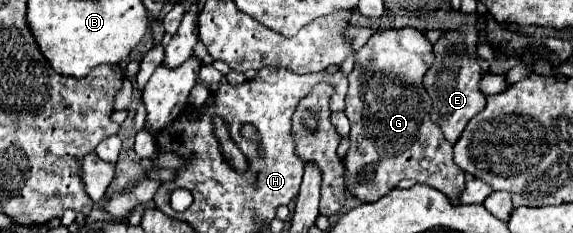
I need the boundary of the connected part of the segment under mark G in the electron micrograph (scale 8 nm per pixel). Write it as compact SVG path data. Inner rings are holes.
M392 29L368 39L368 43L356 53L356 63L352 73L348 75L350 89L346 95L346 117L352 123L350 129L350 151L344 157L346 165L346 189L350 195L360 201L376 201L382 199L388 191L396 187L400 179L414 179L416 183L430 185L440 189L450 203L460 205L460 195L464 191L464 171L456 167L452 161L452 145L444 139L440 127L430 119L430 115L422 115L432 109L432 99L424 87L424 75L428 67L434 63L432 43L418 29Z

